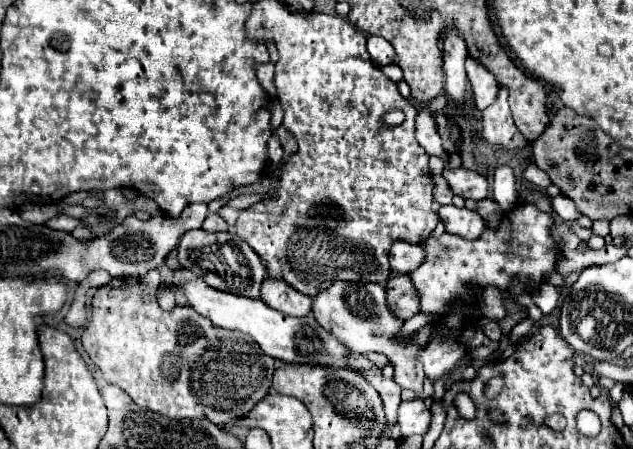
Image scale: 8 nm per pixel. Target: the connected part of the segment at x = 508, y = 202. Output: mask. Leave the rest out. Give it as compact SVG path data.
M503 165L495 169L495 179L493 179L493 199L503 211L513 209L517 203L517 179L511 167Z

